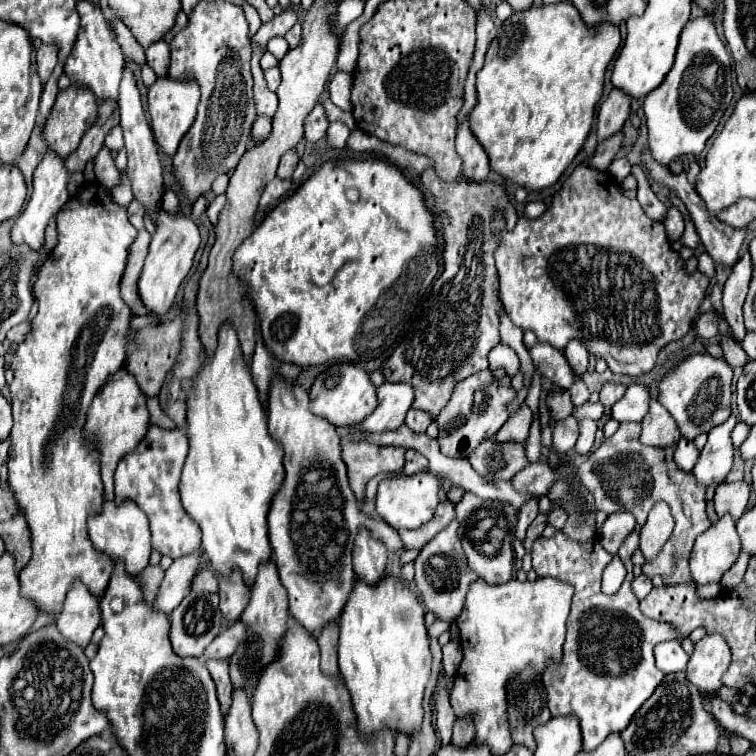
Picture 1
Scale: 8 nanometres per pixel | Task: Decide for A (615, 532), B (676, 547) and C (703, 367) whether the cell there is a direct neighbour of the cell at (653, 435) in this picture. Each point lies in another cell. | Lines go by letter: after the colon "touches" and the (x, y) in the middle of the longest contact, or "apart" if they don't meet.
A: apart
B: touches (649, 444)
C: touches (670, 416)

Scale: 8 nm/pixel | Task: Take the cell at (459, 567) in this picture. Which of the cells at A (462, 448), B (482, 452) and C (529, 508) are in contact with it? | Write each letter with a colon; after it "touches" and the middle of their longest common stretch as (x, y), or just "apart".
A: apart
B: apart
C: apart

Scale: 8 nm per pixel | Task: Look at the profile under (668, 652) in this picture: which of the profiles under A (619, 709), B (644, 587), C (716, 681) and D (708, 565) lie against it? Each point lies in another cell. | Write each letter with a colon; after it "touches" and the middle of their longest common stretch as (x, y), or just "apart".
A: touches (653, 653)
B: apart
C: touches (686, 663)
D: apart

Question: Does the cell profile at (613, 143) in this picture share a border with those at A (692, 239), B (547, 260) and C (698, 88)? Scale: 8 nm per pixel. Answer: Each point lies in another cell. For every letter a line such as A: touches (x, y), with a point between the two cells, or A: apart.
A: apart
B: touches (597, 170)
C: apart

